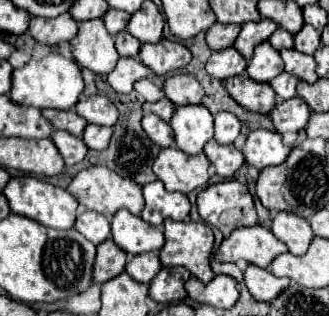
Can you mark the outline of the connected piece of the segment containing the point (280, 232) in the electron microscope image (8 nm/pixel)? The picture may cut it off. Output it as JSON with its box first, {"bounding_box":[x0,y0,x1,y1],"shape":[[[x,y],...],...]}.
{"bounding_box":[271,211,313,255],"shape":[[[287,211],[277,213],[277,217],[273,219],[273,225],[271,225],[271,231],[279,241],[283,241],[289,247],[289,251],[293,255],[303,255],[313,239],[313,231],[311,231],[307,219],[287,213]]]}

